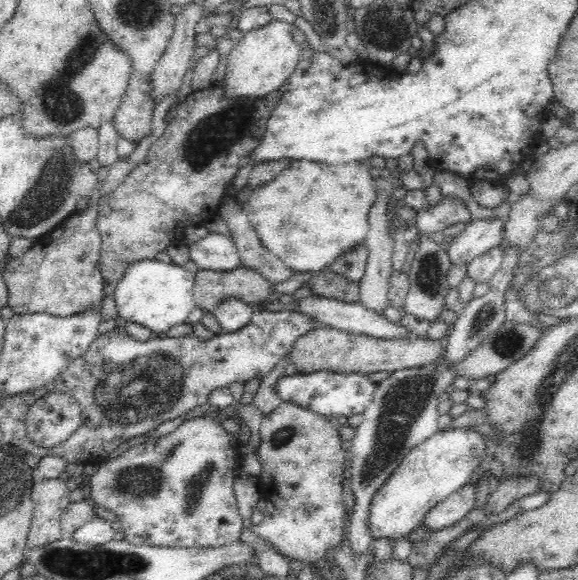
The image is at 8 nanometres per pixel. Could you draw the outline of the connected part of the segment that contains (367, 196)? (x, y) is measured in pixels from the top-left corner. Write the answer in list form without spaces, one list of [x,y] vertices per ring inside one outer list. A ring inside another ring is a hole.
[[[296,160],[274,180],[252,190],[243,209],[262,245],[287,268],[318,274],[366,239],[368,208],[375,199],[373,180],[362,162],[332,166]]]

